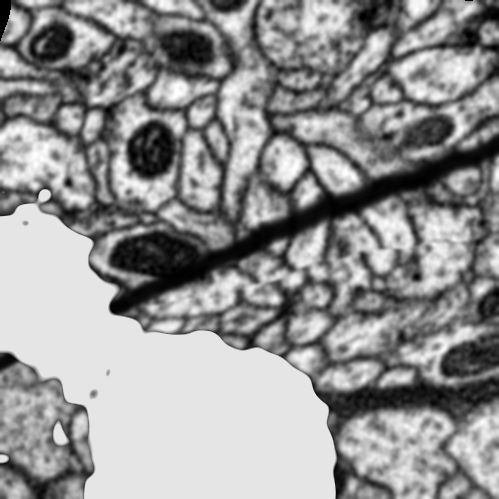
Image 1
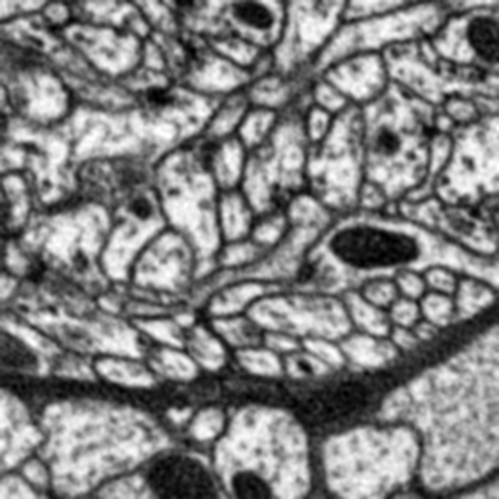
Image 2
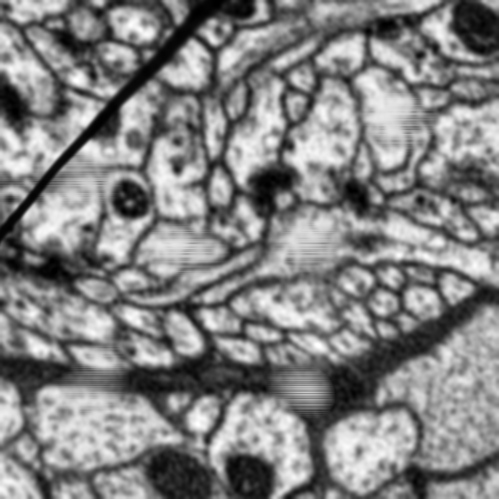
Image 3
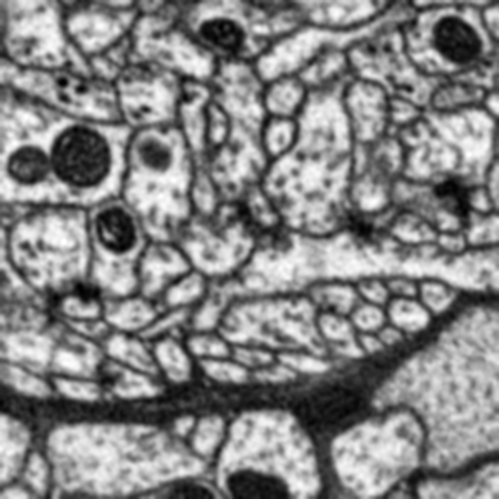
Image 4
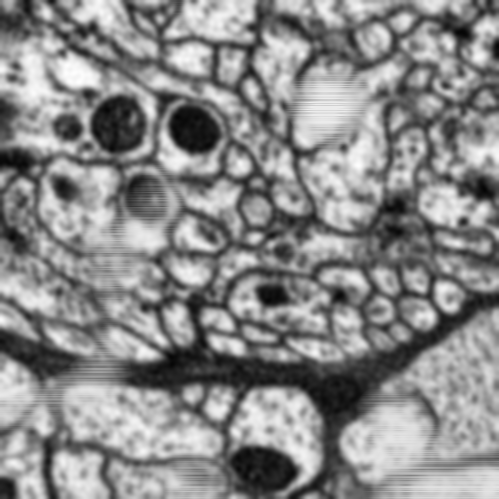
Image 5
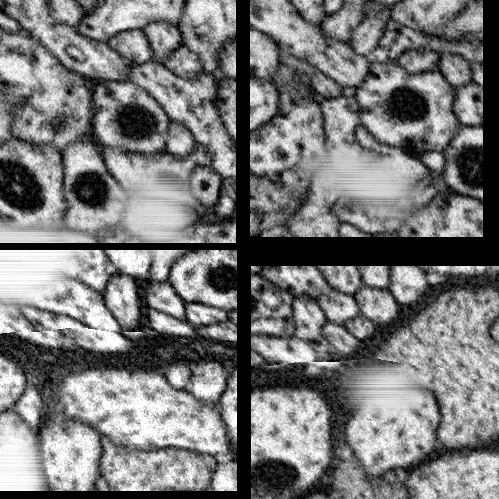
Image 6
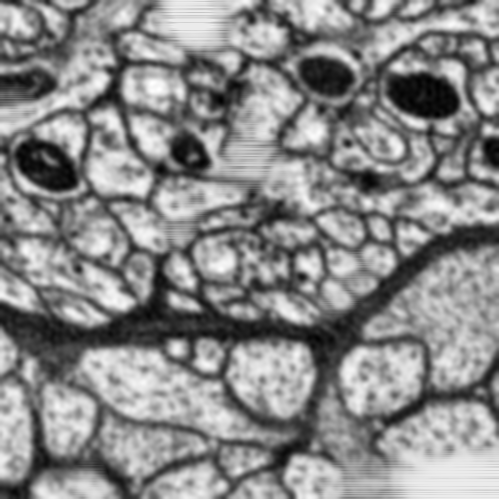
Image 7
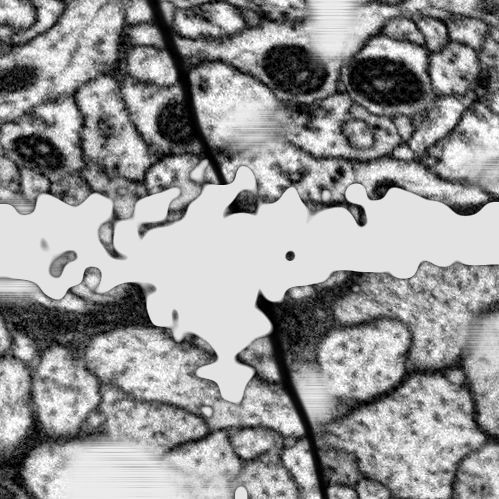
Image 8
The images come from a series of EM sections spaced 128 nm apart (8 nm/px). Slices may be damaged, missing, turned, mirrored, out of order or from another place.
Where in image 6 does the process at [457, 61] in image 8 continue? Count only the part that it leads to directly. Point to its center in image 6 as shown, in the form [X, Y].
[471, 104]

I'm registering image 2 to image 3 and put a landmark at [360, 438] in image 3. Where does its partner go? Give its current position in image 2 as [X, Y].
[364, 441]

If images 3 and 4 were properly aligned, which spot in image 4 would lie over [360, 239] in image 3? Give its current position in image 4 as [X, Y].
[357, 262]

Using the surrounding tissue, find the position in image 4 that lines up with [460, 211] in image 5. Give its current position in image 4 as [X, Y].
[424, 204]

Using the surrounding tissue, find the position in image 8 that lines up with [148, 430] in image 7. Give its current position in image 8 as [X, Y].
[153, 418]

